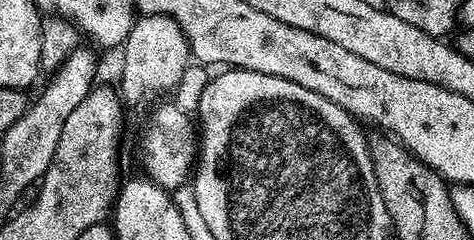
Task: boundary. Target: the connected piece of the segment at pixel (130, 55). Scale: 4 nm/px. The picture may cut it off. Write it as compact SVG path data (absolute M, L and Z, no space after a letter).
M143 16L141 19L137 20L135 22L135 26L131 30L131 34L127 34L127 38L125 39L123 47L120 49L119 55L121 55L121 88L119 87L119 95L124 101L126 105L129 104L133 108L145 108L148 106L149 103L152 102L152 100L160 101L162 98L160 96L165 96L168 94L169 91L172 90L173 87L176 86L177 83L180 82L181 79L185 76L185 67L188 66L188 64L191 64L190 57L188 55L181 56L181 48L183 52L183 37L181 35L181 27L179 26L179 22L175 22L170 18L170 16Z

